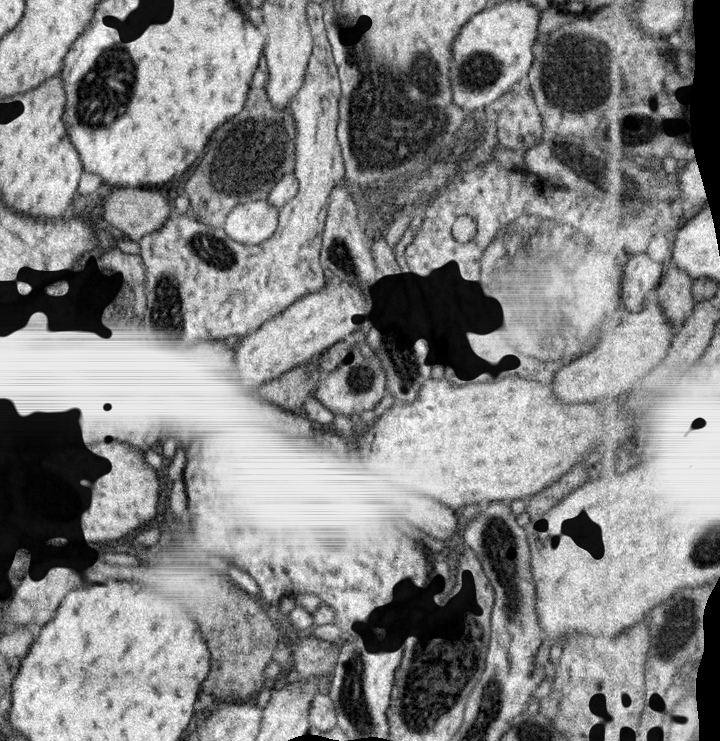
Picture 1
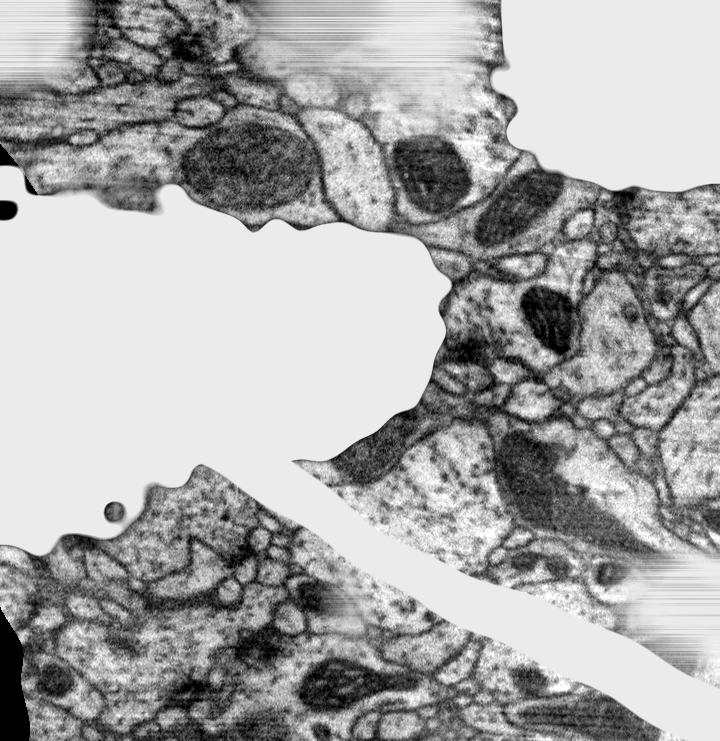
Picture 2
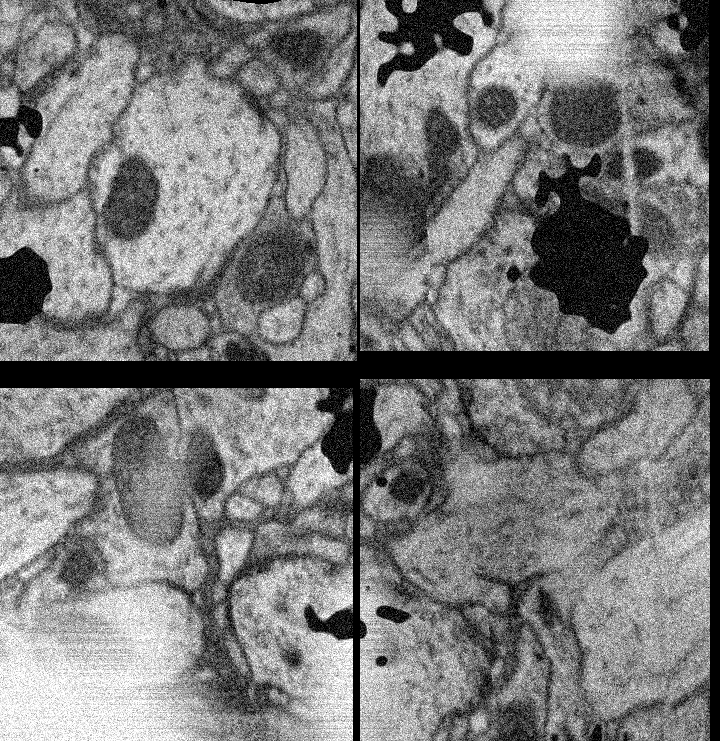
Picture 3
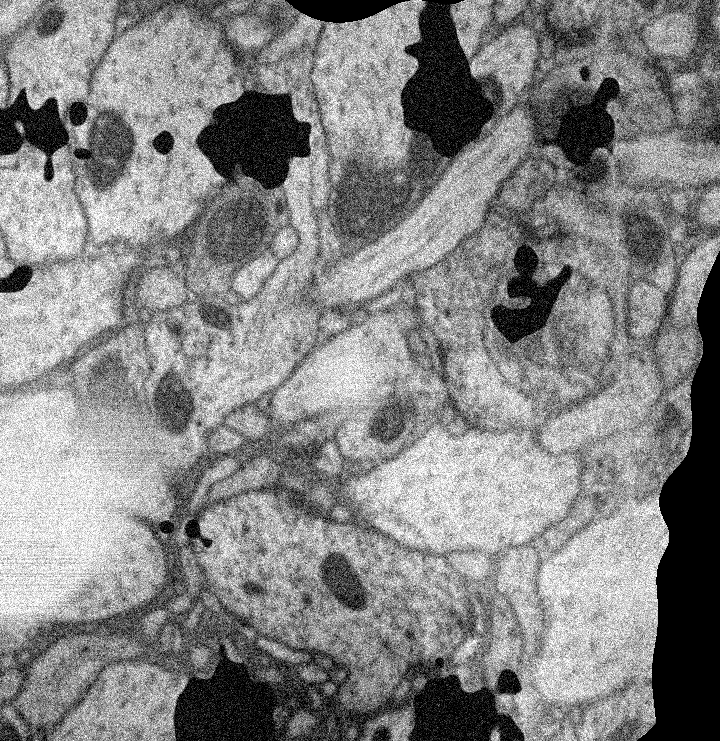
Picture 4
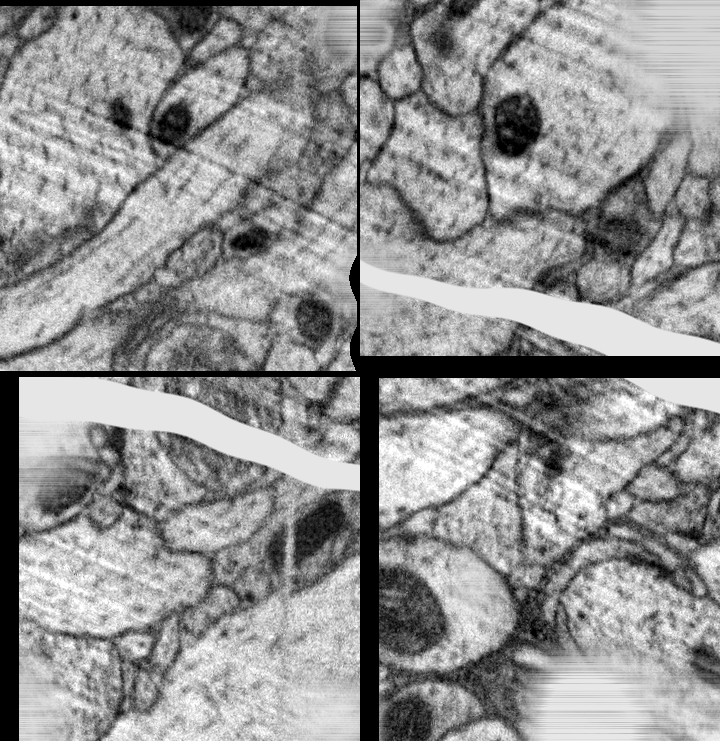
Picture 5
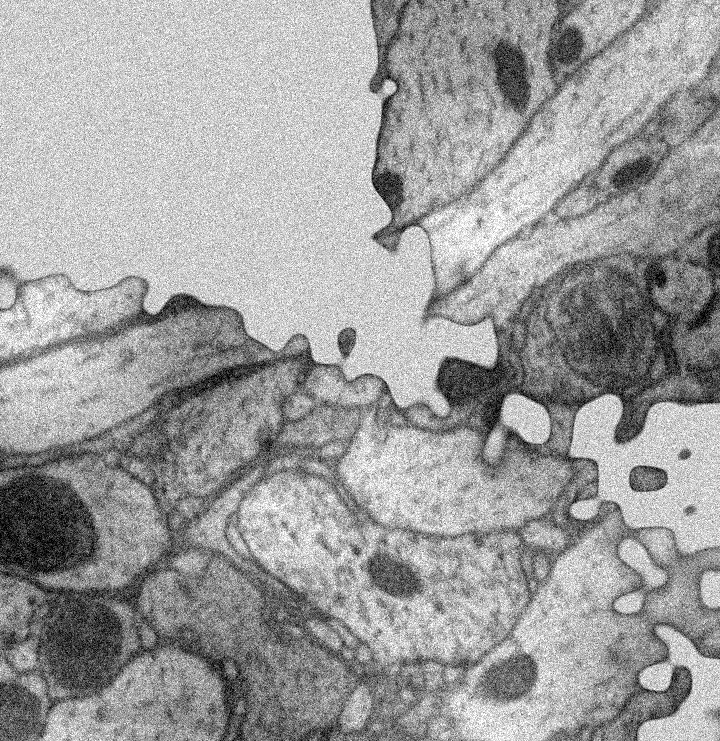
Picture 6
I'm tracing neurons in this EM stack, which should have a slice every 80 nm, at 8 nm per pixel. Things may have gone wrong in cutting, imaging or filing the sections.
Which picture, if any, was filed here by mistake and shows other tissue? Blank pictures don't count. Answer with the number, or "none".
2

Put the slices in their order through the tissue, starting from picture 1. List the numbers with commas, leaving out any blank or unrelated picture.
1, 3, 4, 5, 6

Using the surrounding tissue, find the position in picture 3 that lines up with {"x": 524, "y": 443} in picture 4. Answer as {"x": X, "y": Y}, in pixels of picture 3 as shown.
{"x": 547, "y": 470}

